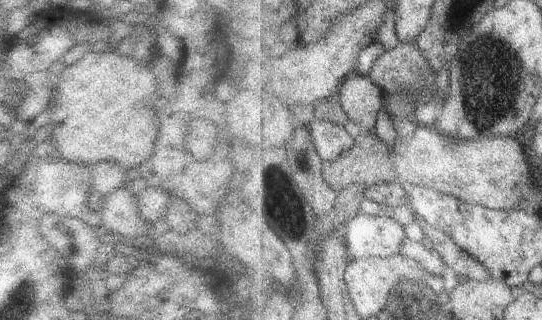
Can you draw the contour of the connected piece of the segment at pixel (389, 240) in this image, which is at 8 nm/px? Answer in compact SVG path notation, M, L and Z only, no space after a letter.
M360 212L353 219L342 222L339 229L345 234L345 244L349 248L351 258L363 258L369 256L393 256L399 250L403 250L410 239L405 233L405 226L392 216L371 216Z

